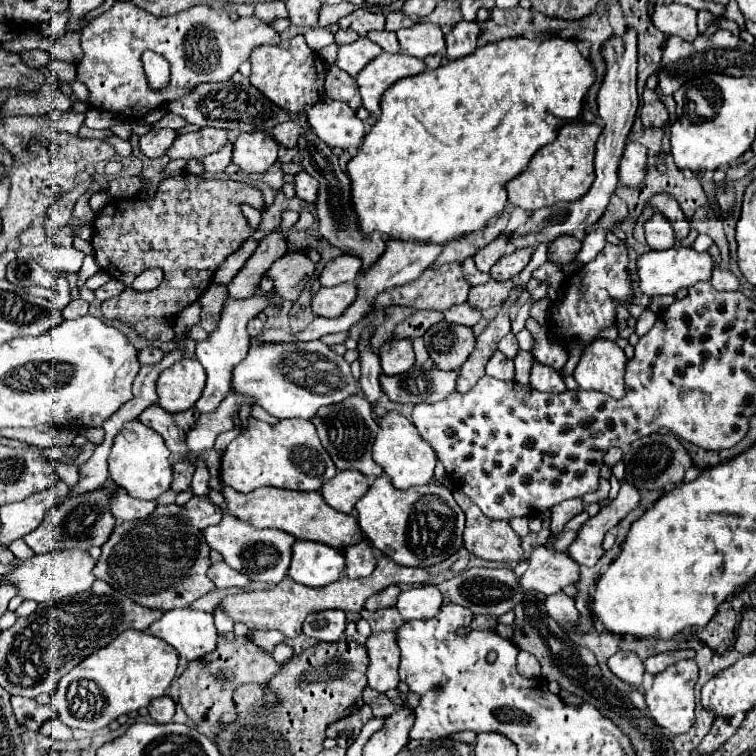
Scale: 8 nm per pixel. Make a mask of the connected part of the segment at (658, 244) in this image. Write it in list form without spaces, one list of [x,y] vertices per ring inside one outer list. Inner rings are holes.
[[[655,212],[645,222],[645,238],[647,238],[647,244],[653,250],[667,250],[667,248],[675,246],[673,228],[671,228],[669,220],[663,214],[659,214],[659,212]]]

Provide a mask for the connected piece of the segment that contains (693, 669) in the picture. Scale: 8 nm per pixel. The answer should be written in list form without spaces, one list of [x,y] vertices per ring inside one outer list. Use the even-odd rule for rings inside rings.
[[[683,660],[659,672],[653,680],[653,686],[645,692],[645,702],[651,718],[663,727],[667,724],[668,734],[676,736],[687,732],[695,722],[695,682],[697,682],[697,664],[695,660]]]

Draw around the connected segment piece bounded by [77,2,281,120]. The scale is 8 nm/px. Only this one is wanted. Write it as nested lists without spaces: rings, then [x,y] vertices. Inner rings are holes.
[[[117,2],[83,28],[83,58],[77,64],[77,78],[85,82],[89,90],[87,102],[91,106],[127,118],[137,116],[137,120],[141,120],[151,110],[181,98],[201,82],[227,82],[249,58],[253,48],[279,42],[279,32],[257,16],[233,22],[223,8],[217,10],[209,6],[191,6],[187,12],[179,12],[179,16],[151,16],[133,4]],[[143,50],[153,50],[169,60],[171,80],[167,88],[155,92],[147,84],[141,64]]]

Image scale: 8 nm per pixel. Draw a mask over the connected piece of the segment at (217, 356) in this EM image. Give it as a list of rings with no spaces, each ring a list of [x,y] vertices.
[[[255,296],[255,298],[247,298],[247,300],[225,300],[217,328],[203,342],[199,342],[197,350],[195,350],[197,360],[203,364],[203,368],[207,372],[207,384],[205,384],[203,396],[195,402],[197,412],[201,412],[201,414],[213,412],[219,406],[219,402],[227,396],[227,392],[231,390],[233,368],[247,356],[247,350],[249,350],[247,320],[255,318],[267,306],[271,306],[271,304],[265,296]]]

